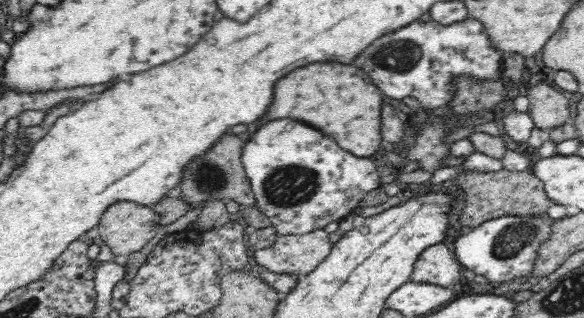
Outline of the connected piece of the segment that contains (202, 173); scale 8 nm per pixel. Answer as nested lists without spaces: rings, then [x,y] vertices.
[[[232,133],[222,134],[221,138],[207,152],[189,161],[187,167],[183,169],[179,184],[168,195],[177,196],[187,204],[232,200],[242,205],[243,208],[254,206],[255,195],[241,162],[242,150],[242,139]]]

